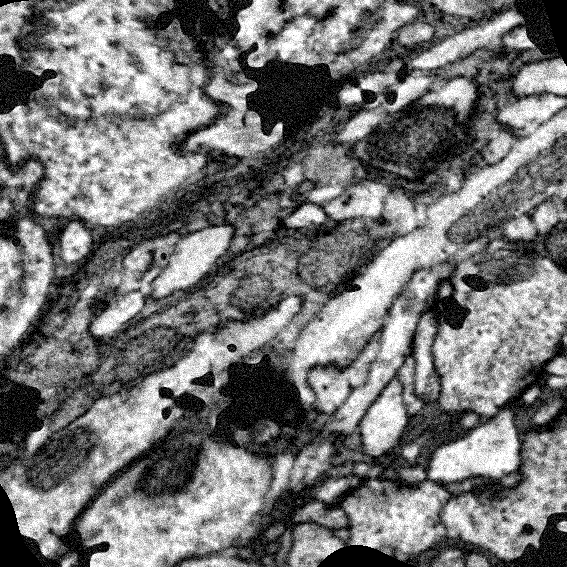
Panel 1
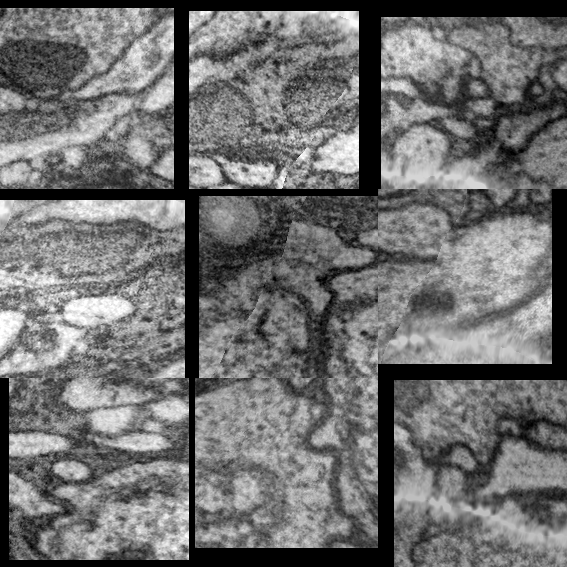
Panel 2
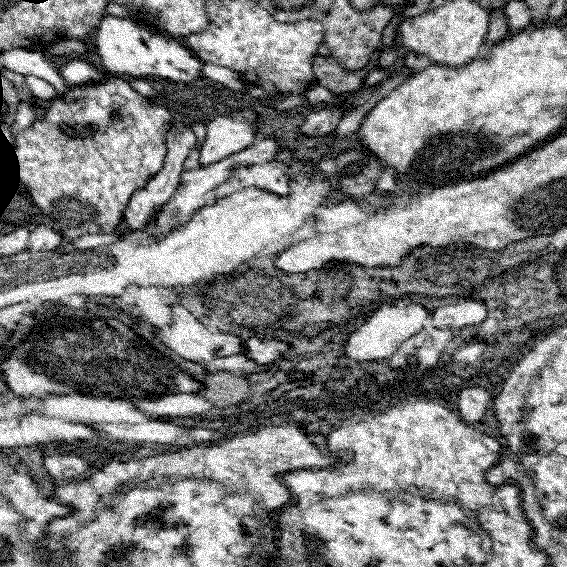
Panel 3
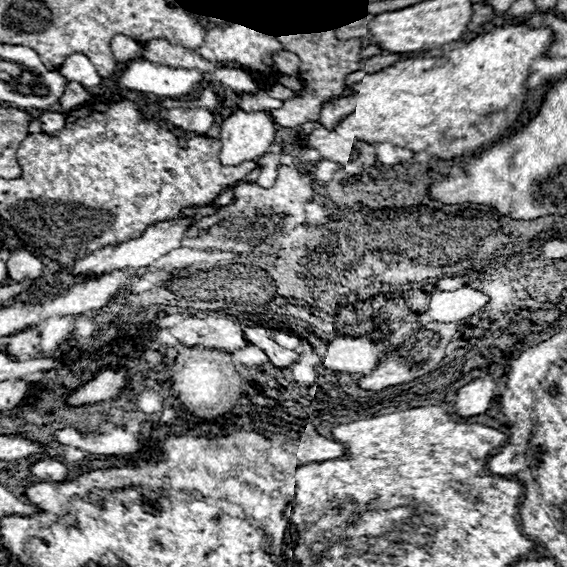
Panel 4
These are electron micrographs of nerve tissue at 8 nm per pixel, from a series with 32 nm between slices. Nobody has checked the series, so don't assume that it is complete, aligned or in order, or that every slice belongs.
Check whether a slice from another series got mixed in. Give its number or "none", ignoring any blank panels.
none

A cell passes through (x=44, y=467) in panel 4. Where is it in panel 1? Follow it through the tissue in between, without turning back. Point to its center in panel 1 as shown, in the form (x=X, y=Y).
(x=416, y=32)

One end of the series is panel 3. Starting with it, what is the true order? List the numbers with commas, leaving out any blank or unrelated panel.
3, 1, 2, 4

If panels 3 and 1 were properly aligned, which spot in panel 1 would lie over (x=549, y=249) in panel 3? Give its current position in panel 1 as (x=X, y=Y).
(x=48, y=419)

